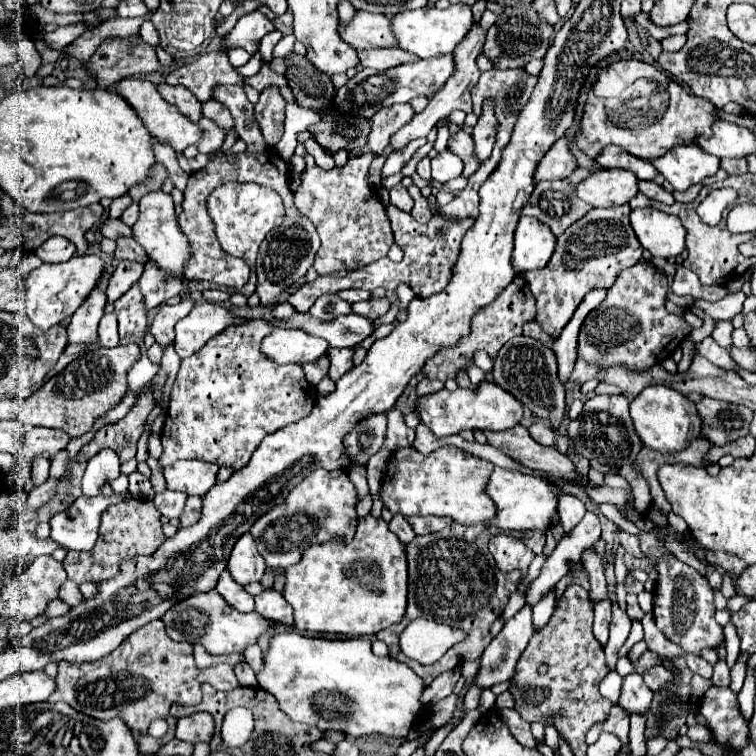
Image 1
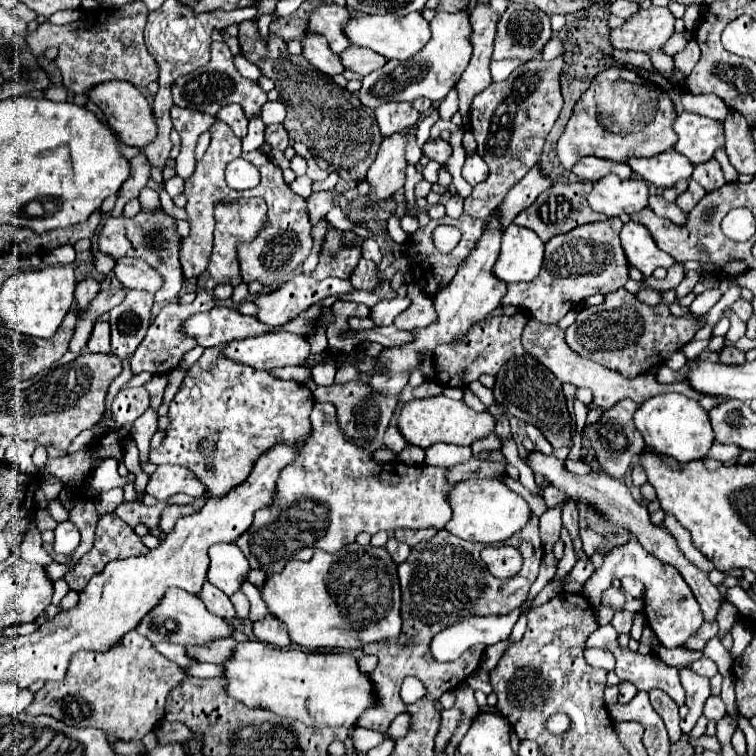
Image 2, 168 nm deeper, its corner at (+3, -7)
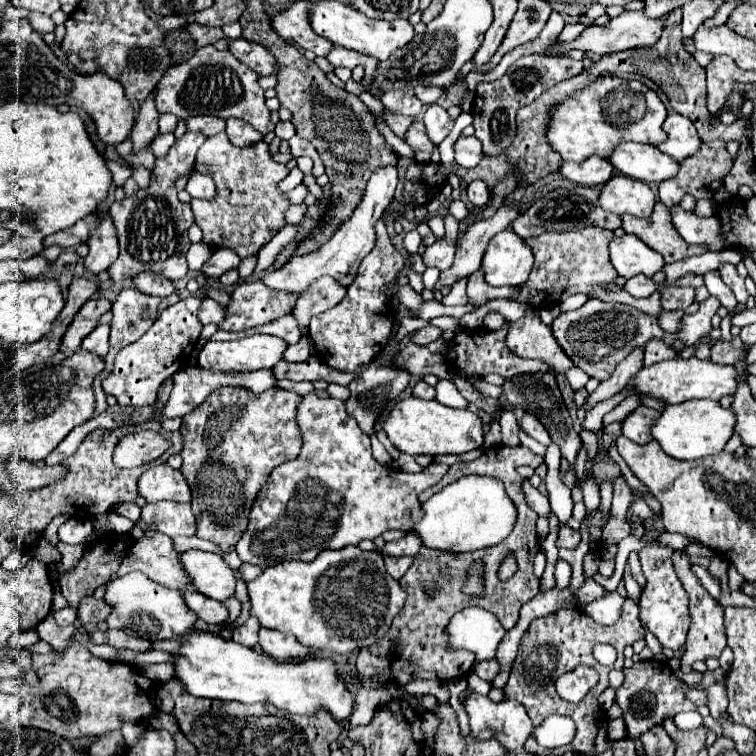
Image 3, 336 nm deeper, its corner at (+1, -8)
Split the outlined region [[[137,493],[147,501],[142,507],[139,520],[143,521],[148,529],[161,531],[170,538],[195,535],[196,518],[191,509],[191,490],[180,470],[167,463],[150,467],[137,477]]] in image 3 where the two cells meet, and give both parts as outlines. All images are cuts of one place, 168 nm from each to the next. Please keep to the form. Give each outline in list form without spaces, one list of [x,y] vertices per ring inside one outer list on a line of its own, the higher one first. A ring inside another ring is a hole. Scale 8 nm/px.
[[[167,463],[154,465],[137,477],[137,493],[147,502],[191,503],[191,490],[182,472]]]
[[[177,501],[147,502],[142,507],[140,519],[149,528],[161,531],[173,538],[179,536],[192,537],[196,533],[196,518],[191,503]]]

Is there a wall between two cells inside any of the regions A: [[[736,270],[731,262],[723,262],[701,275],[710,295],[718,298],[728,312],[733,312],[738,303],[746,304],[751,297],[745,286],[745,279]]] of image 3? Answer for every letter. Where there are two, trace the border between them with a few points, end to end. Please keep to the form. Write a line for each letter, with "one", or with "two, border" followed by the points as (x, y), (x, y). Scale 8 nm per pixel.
A: two, border (717, 268), (716, 271), (719, 277), (729, 288), (737, 303)

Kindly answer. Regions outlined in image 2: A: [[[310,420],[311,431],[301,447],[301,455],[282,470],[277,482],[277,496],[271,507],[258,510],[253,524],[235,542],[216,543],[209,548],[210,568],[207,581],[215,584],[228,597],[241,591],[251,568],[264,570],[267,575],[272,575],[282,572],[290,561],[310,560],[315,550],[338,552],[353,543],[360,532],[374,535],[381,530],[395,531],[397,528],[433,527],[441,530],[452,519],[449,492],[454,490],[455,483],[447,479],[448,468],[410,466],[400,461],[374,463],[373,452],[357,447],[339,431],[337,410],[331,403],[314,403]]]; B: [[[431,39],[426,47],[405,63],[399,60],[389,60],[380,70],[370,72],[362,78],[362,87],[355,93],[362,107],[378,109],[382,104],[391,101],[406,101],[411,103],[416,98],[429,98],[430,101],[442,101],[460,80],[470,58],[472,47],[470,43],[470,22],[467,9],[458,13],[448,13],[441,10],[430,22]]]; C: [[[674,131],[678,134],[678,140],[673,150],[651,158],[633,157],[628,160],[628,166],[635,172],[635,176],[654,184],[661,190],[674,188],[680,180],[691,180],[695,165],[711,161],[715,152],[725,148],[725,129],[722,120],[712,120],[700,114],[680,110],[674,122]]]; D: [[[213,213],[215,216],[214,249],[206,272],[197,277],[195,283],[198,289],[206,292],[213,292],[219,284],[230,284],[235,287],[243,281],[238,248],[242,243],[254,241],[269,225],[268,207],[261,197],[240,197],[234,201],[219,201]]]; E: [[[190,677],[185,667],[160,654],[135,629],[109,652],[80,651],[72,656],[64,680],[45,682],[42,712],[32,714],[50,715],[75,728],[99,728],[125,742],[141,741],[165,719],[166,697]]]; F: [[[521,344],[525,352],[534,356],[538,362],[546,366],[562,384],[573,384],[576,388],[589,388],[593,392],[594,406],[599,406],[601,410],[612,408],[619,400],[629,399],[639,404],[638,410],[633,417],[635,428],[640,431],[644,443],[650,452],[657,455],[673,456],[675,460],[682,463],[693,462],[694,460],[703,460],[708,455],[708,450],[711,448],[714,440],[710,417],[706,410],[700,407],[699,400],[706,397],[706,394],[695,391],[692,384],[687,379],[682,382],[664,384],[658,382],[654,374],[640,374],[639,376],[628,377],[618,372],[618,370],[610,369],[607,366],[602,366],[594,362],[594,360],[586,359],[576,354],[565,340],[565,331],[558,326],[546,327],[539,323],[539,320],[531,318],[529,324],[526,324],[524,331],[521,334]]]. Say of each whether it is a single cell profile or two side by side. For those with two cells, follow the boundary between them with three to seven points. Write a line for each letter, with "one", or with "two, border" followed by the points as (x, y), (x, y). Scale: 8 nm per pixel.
A: two, border (235, 542), (243, 555), (251, 567)
B: one
C: two, border (673, 150), (675, 149), (685, 155), (695, 164)
D: one
E: one
F: two, border (697, 401), (681, 393), (670, 391), (651, 395), (639, 405)

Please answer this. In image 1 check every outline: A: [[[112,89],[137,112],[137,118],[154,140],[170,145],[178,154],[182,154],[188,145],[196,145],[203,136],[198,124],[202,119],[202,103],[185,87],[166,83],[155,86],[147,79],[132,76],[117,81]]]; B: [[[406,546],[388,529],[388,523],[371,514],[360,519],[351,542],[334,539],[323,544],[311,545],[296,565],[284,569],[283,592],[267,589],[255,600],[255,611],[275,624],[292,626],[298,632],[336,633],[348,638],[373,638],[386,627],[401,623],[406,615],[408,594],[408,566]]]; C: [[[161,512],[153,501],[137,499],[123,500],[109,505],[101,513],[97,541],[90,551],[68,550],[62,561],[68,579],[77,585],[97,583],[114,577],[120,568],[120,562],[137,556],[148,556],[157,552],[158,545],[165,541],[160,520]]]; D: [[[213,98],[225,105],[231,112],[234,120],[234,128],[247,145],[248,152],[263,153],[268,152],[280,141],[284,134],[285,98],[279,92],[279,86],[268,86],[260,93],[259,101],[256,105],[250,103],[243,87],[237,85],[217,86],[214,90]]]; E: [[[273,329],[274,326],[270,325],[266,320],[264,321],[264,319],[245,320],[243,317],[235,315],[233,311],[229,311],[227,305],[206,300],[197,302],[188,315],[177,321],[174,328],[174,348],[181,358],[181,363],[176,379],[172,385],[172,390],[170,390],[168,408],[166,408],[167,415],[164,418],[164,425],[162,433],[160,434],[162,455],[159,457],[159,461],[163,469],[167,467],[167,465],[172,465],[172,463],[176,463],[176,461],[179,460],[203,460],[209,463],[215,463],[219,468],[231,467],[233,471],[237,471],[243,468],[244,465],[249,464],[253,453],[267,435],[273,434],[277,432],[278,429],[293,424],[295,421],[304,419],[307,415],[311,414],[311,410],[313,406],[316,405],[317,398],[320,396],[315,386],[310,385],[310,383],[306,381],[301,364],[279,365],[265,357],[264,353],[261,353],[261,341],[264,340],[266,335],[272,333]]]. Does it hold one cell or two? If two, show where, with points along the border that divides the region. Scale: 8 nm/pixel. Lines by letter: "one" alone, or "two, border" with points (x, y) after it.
A: two, border (157, 86), (156, 89), (166, 100), (197, 124)
B: two, border (282, 593), (283, 598), (292, 609), (294, 624)
C: one
D: two, border (254, 105), (255, 121), (259, 125), (262, 137), (271, 147)
E: two, border (246, 320), (241, 324), (227, 326), (209, 338), (191, 355), (181, 360)

